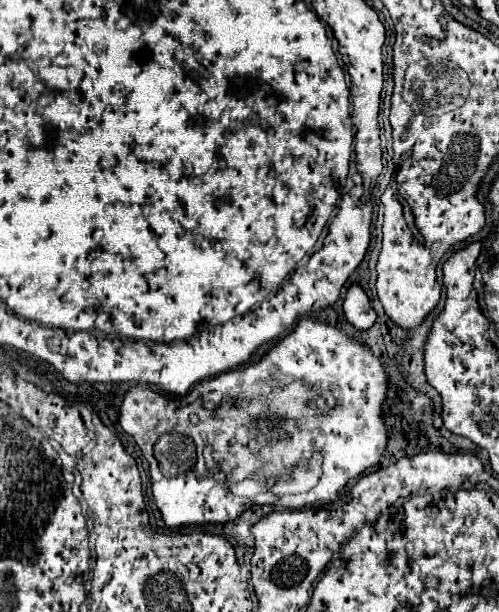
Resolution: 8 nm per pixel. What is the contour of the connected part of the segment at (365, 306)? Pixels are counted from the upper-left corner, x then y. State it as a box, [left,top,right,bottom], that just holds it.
[343,285,377,331]

